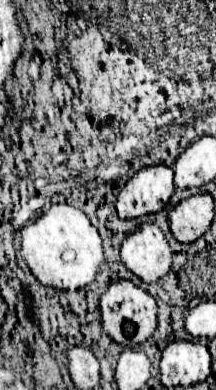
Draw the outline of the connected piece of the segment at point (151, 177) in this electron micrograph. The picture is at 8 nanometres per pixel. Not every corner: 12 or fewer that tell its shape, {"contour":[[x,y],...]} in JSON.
{"contour":[[164,163],[134,173],[116,201],[120,219],[164,209],[174,171]]}

